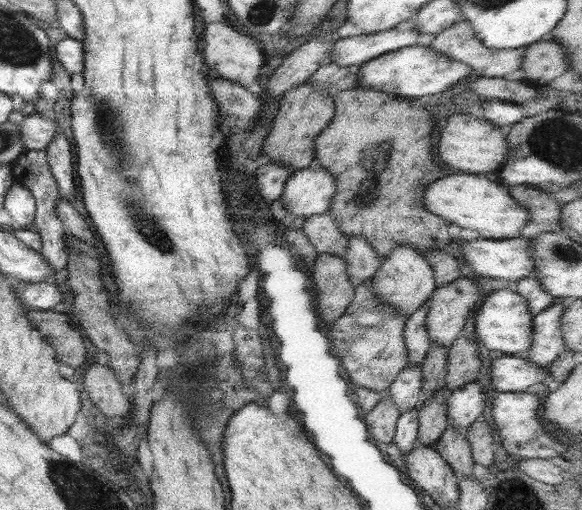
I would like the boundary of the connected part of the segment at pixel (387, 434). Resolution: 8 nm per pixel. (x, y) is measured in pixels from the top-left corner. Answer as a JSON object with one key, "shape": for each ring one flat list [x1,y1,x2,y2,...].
{"shape":[[387,389,380,392,381,399,373,406,373,409,363,415,363,422,367,426,367,432,373,442,383,448,392,442,395,423,399,417,399,411,395,404,391,403]]}

